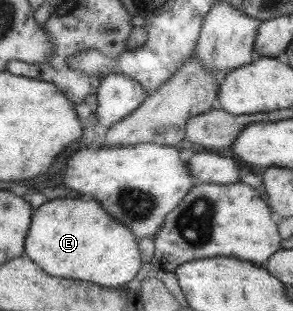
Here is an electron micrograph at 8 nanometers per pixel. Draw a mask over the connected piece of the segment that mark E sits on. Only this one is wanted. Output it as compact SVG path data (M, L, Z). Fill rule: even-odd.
M60 198L44 202L40 210L36 208L32 214L30 230L23 248L23 254L50 276L86 281L104 288L125 287L140 270L142 264L137 238L132 236L132 232L126 226L116 224L114 218L110 218L104 210L100 210L100 204L94 198L91 200Z

